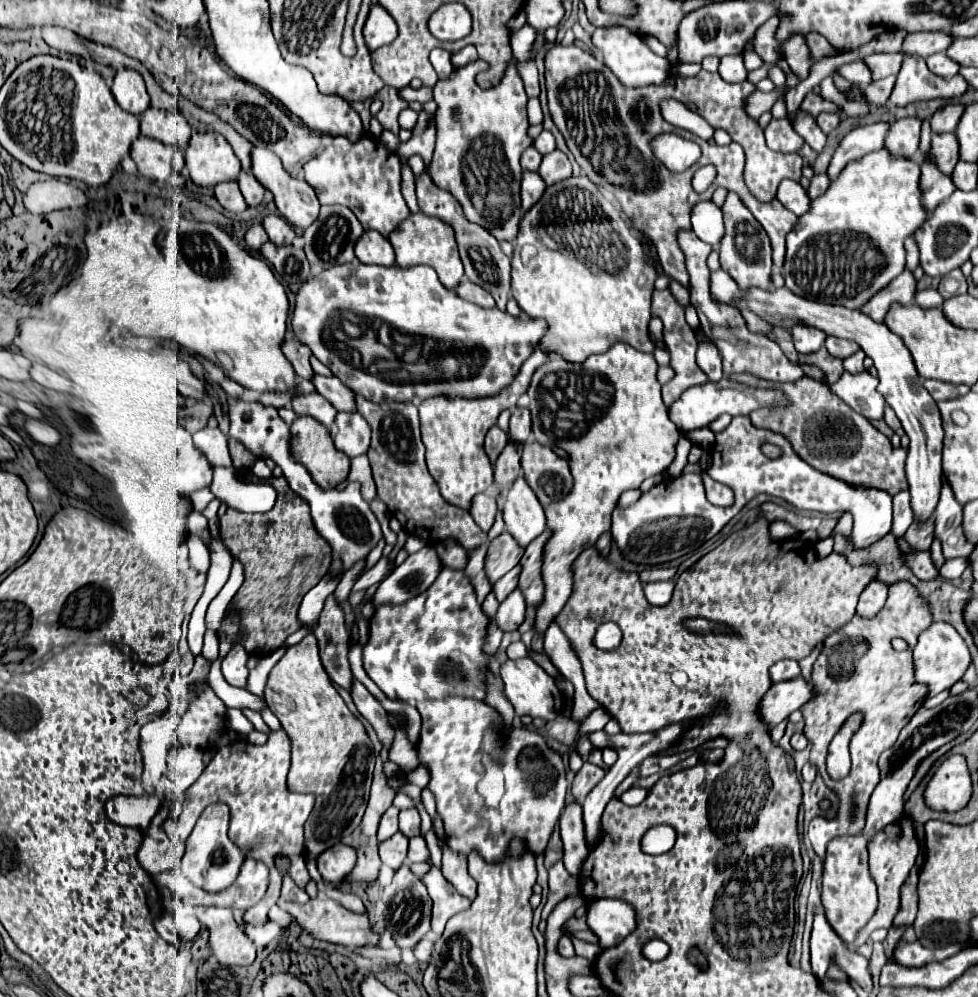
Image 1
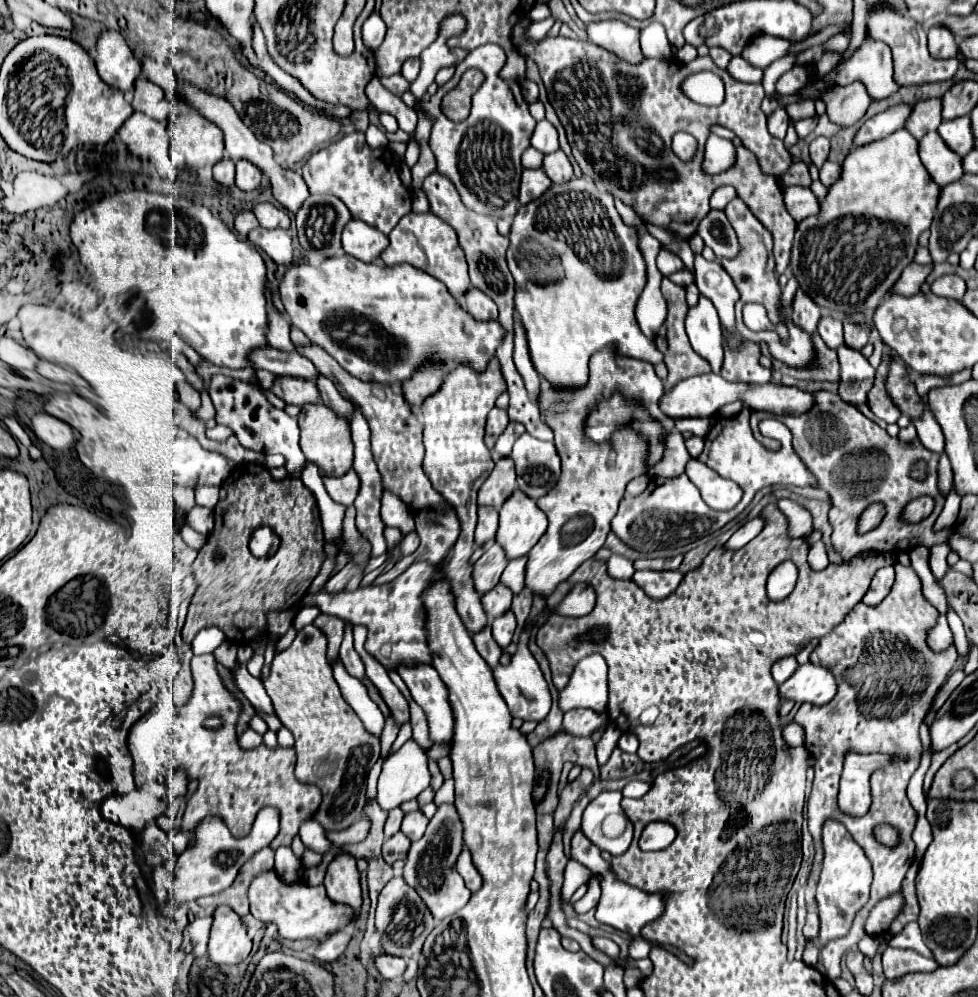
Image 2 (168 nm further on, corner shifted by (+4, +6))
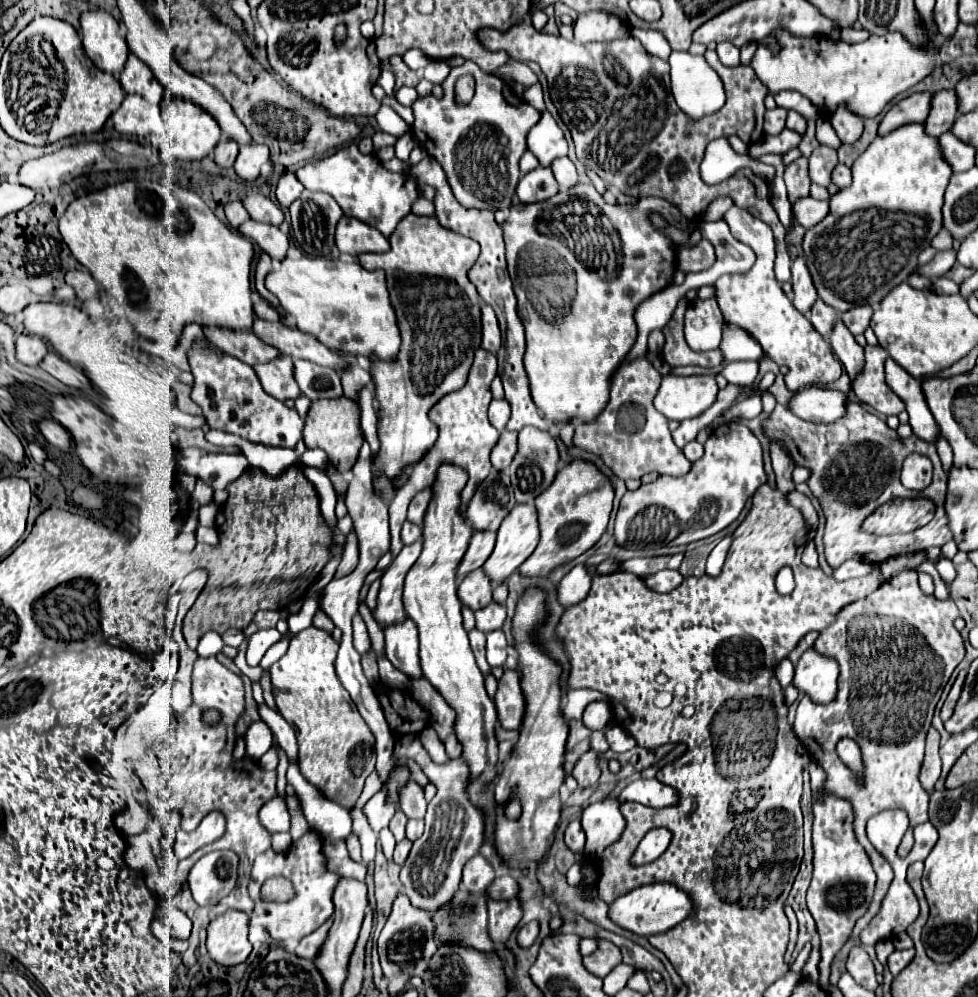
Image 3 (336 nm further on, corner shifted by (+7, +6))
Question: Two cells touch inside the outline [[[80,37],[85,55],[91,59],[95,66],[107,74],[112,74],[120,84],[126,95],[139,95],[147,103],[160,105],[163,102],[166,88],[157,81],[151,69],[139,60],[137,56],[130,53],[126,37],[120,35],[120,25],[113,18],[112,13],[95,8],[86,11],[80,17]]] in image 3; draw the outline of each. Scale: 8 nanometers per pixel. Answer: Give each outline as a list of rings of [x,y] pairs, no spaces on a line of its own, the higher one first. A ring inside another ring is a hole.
[[[98,8],[86,11],[80,17],[79,35],[85,55],[91,62],[102,72],[119,80],[130,51],[112,13]]]
[[[133,53],[128,56],[119,81],[126,95],[139,95],[147,103],[155,105],[163,102],[166,88],[161,86],[151,69]]]

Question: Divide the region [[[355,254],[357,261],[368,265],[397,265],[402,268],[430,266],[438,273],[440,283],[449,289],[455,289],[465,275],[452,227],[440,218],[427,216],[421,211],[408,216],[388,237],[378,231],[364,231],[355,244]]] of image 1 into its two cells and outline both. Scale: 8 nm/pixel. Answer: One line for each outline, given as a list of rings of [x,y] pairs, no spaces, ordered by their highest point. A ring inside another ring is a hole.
[[[421,211],[411,214],[393,232],[390,232],[388,238],[396,253],[397,266],[402,268],[416,265],[430,266],[438,273],[440,283],[449,289],[455,289],[465,275],[454,230],[440,218],[427,216]]]
[[[364,231],[355,244],[355,254],[357,261],[362,264],[396,265],[396,253],[390,239],[378,231]]]

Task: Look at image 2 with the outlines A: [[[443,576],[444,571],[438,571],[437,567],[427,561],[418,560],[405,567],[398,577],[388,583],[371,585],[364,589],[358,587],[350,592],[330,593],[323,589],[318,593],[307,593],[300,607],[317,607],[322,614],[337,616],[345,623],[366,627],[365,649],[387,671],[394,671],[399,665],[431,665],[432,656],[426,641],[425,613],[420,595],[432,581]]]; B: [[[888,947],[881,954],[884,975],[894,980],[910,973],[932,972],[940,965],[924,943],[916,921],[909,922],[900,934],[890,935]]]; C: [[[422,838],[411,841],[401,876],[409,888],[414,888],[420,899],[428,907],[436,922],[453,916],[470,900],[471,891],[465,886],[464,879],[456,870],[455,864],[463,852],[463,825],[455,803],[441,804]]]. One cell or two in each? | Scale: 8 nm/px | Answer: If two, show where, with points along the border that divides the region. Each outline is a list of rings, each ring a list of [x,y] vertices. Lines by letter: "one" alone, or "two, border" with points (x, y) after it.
A: one
B: two, border (888, 945), (898, 948), (915, 949), (921, 955), (932, 957)
C: one

